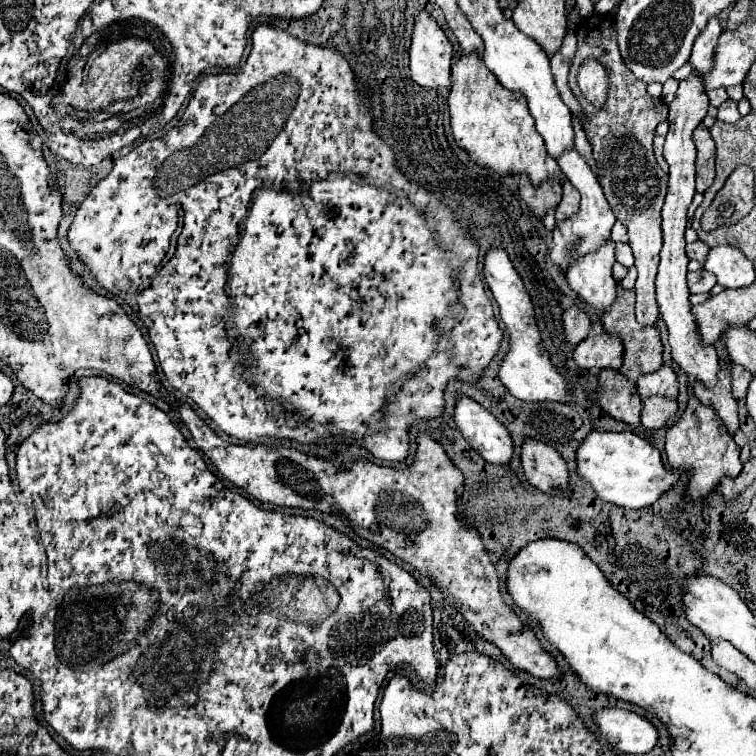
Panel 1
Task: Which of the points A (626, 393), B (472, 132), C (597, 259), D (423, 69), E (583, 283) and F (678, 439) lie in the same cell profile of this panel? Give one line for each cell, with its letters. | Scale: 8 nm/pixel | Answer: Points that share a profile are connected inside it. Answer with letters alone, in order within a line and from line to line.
A
B
C E
D
F

